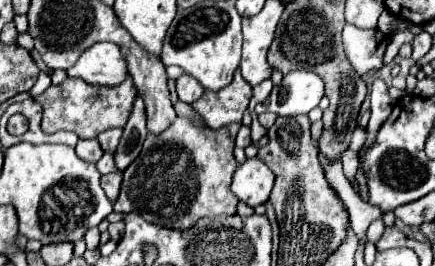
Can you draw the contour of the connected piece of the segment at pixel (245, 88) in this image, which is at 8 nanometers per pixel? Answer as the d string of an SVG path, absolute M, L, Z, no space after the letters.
M236 69L234 81L228 87L220 91L204 91L204 95L196 99L192 107L200 113L200 117L210 129L220 129L228 123L242 121L242 113L248 109L250 97L252 87Z

